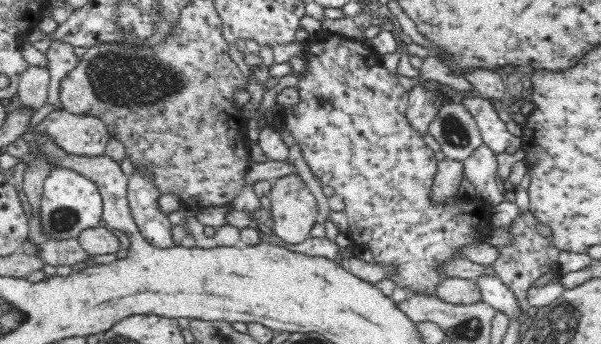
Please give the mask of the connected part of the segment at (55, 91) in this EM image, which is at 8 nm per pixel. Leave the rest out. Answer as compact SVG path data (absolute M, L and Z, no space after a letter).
M56 43L50 45L46 59L51 74L47 101L61 107L61 80L79 63L79 58L75 56L75 51L71 45Z

